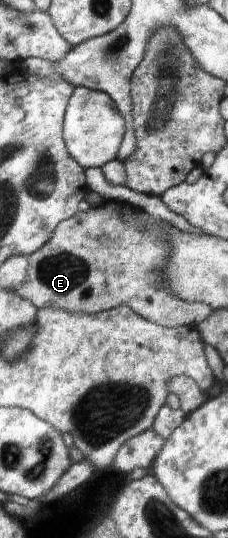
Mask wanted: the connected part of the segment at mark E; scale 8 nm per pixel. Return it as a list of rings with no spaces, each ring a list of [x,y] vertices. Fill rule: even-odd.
[[[105,203],[97,208],[90,208],[87,212],[76,213],[72,218],[62,221],[56,227],[53,237],[28,257],[27,280],[16,293],[29,300],[36,309],[53,306],[69,314],[96,314],[125,304],[143,319],[157,325],[200,325],[205,318],[211,316],[212,308],[199,302],[183,302],[161,286],[161,270],[171,248],[165,240],[159,238],[159,232],[167,226],[150,216],[147,210],[141,212],[115,203]]]

